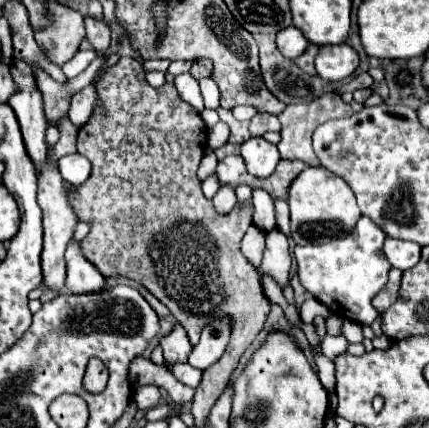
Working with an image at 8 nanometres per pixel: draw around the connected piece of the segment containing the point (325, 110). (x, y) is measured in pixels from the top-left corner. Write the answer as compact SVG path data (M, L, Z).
M326 93L318 99L314 99L312 103L304 103L304 105L288 105L280 115L281 123L281 140L277 144L281 159L300 159L309 166L318 166L319 161L312 147L312 133L318 125L326 123L328 119L336 119L336 117L350 117L352 115L352 107L348 103L342 101L342 97L338 93Z

